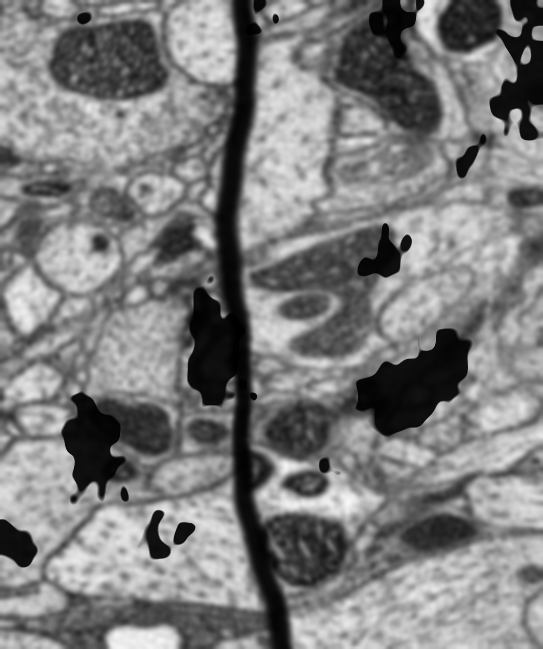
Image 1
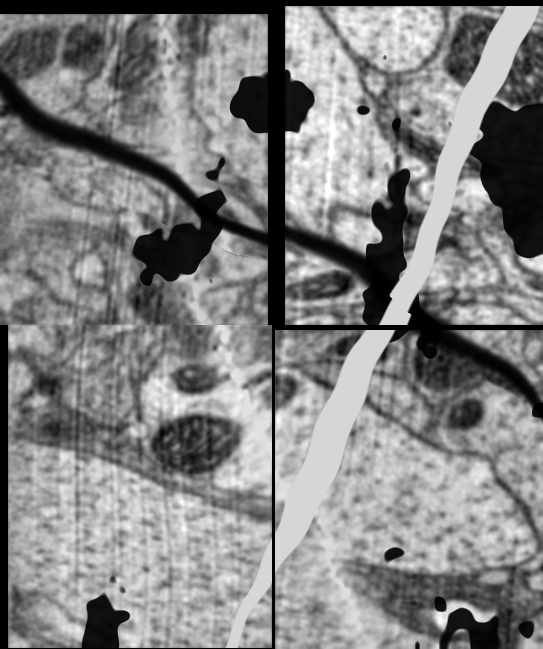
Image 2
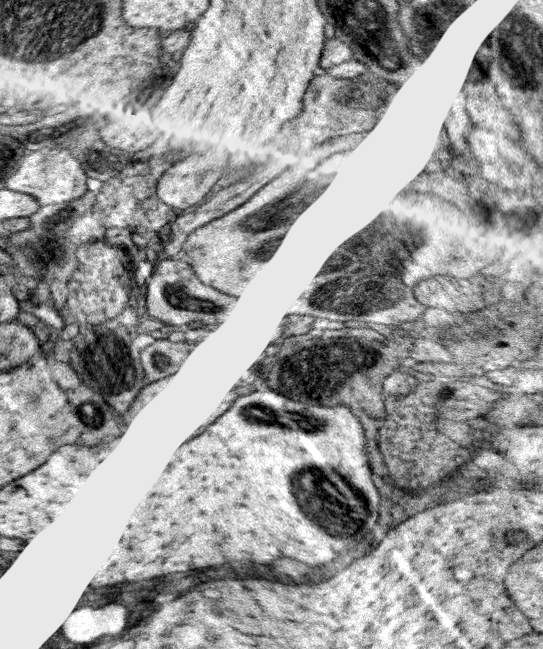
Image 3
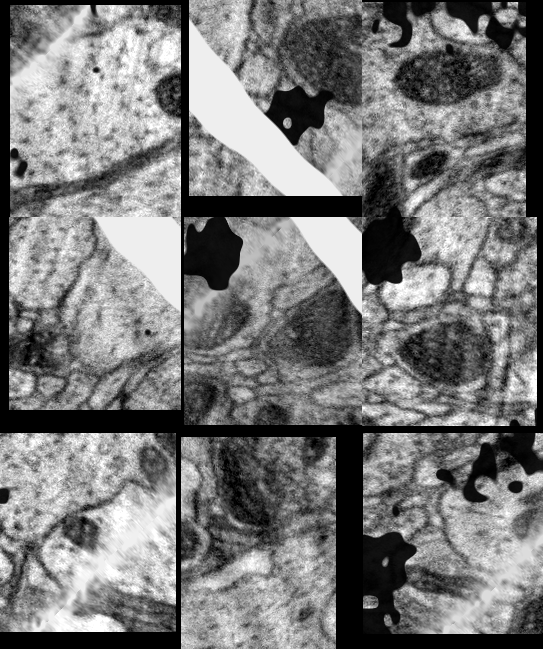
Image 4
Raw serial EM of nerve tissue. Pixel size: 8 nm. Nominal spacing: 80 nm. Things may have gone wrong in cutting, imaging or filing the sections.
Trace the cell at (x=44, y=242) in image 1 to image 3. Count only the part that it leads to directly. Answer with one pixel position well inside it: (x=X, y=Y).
(x=51, y=175)

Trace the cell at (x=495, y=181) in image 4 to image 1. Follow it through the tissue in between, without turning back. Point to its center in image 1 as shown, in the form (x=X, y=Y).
(x=153, y=194)

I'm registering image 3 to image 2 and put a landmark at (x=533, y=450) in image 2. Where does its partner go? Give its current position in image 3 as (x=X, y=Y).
(x=8, y=443)

